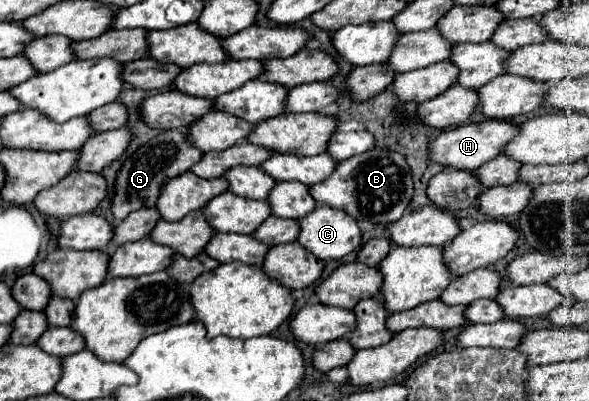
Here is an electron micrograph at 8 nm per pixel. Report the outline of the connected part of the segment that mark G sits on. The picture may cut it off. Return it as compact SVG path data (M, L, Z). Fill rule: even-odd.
M169 130L159 132L153 140L139 146L137 152L133 152L123 166L117 172L115 178L115 194L111 198L111 214L115 220L123 220L129 212L135 212L139 208L151 208L155 206L155 200L159 196L159 190L169 182L171 178L177 178L179 174L187 172L193 164L201 160L203 152L193 148L181 130Z

